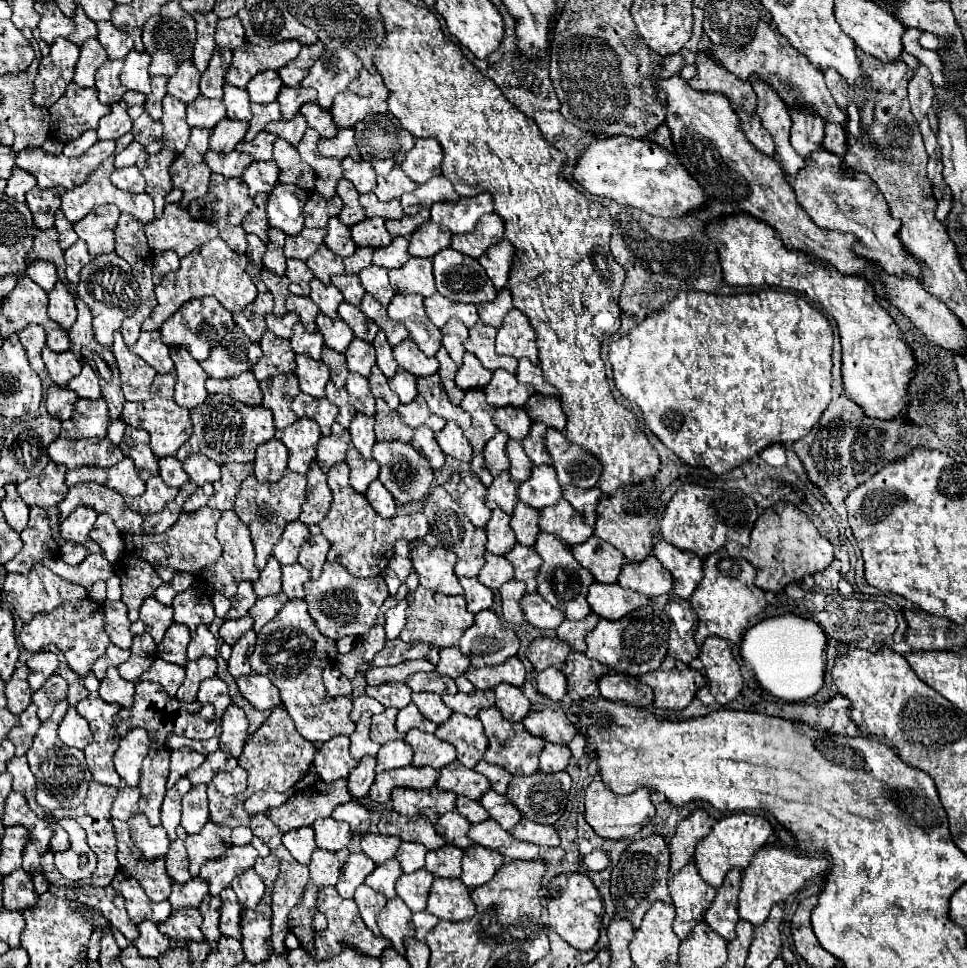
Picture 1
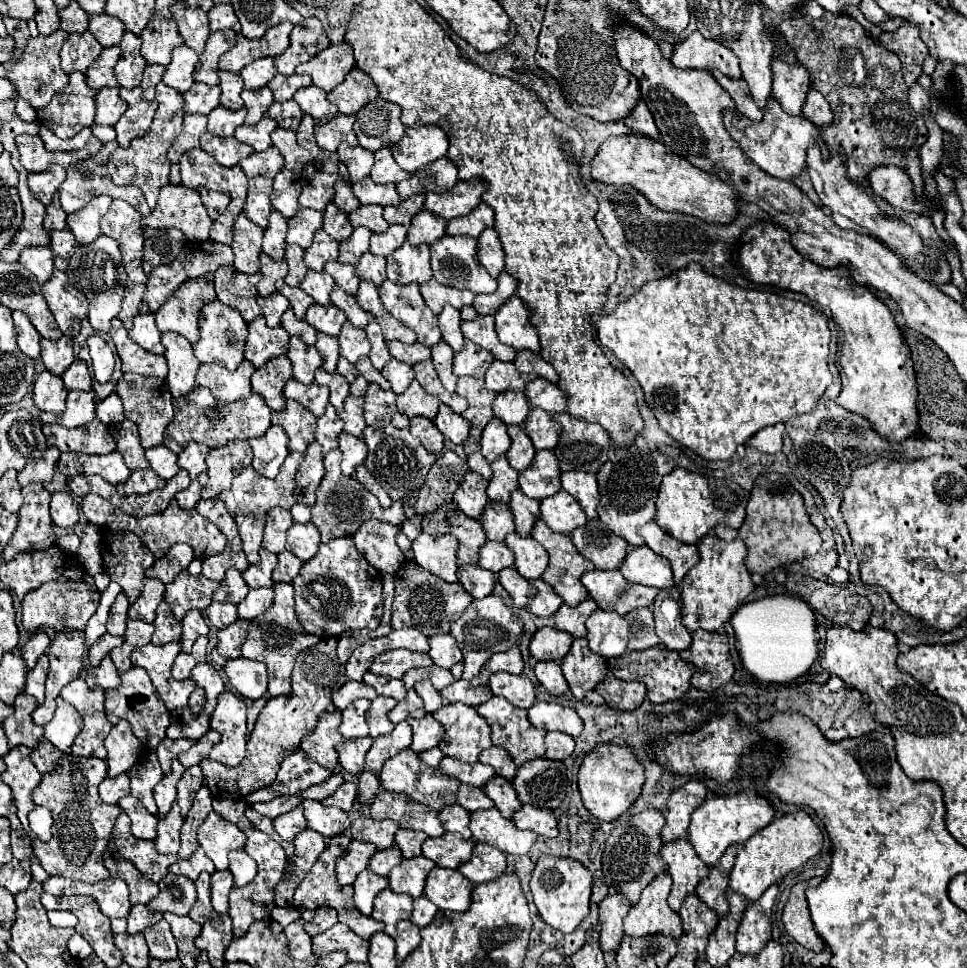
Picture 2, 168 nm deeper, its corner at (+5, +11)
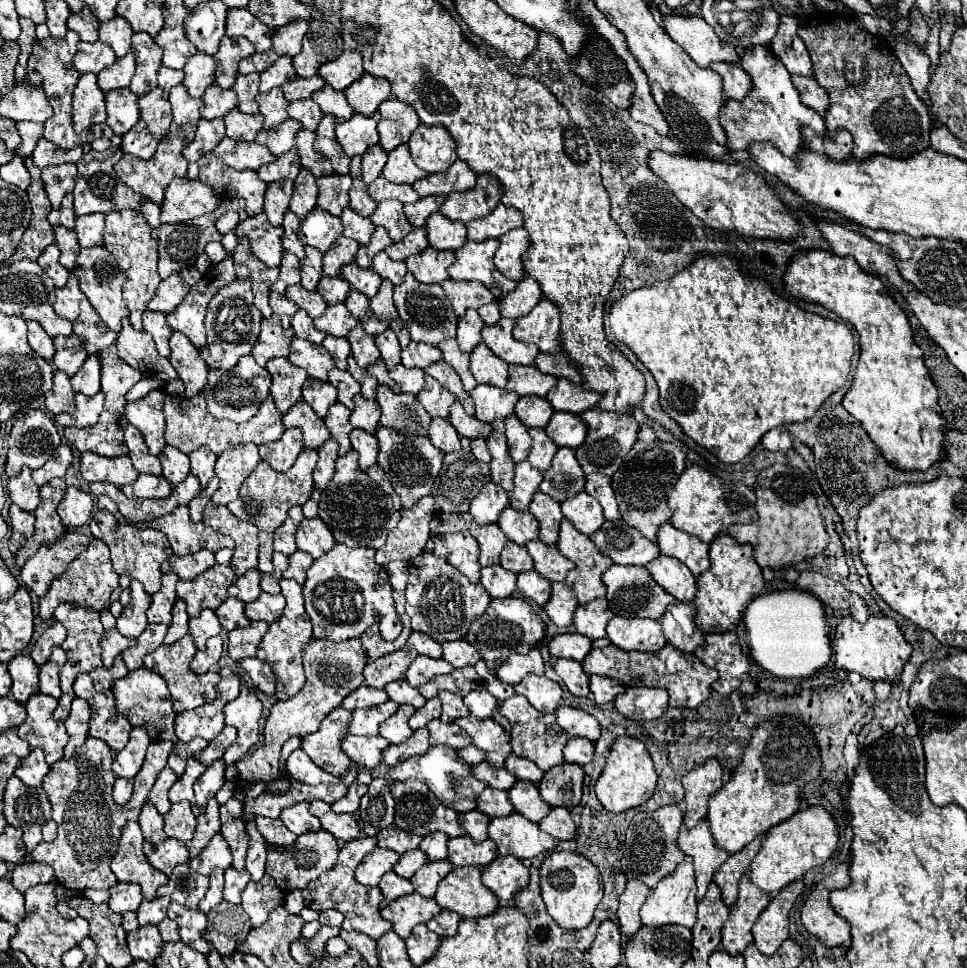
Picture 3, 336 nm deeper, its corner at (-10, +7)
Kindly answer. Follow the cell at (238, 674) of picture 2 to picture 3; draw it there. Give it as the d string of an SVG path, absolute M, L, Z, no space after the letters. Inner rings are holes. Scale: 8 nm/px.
M244 657L244 659L240 661L240 667L244 669L244 673L248 673L248 677L254 681L254 685L256 685L262 693L274 695L276 679L274 679L272 669L270 669L264 661L260 661L260 659L256 659L256 657Z

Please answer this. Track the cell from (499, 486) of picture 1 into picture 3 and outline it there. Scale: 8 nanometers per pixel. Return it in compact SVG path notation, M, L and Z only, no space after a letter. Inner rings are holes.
M528 461L518 463L514 475L514 489L510 493L510 507L518 511L526 511L532 501L532 495L538 491L542 477L544 475L538 469L534 469Z

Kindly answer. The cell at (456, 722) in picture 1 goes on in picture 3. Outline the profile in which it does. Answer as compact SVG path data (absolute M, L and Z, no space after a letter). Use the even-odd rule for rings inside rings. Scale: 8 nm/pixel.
M466 715L454 721L458 727L462 727L474 741L476 747L488 753L488 763L492 765L504 765L510 747L510 737L504 733L504 727L498 725L494 719L480 719L476 715Z

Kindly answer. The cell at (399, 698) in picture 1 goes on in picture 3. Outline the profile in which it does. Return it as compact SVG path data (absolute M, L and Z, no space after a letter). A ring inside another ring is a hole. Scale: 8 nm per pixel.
M392 681L392 683L388 683L386 685L386 693L398 705L412 705L414 709L420 709L426 703L426 699L420 695L420 691L410 687L406 681Z

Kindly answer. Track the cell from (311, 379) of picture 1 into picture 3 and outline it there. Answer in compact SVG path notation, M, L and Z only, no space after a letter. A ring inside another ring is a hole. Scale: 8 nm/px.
M298 337L292 339L288 359L292 365L306 369L308 375L318 381L328 381L328 371L334 367L332 357L328 355L328 351L324 351L322 345L312 345L310 341Z

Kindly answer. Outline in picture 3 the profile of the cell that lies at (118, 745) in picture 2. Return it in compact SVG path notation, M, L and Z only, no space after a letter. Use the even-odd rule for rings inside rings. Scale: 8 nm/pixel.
M134 727L130 731L128 745L120 753L116 753L116 757L114 757L114 763L112 763L114 775L124 777L124 779L134 779L142 767L148 745L150 745L150 737L148 737L146 729Z

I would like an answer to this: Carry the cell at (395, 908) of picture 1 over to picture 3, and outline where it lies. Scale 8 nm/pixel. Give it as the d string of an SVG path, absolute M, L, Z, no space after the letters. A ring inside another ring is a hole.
M412 893L386 905L380 915L394 925L392 929L400 939L406 939L416 925L428 923L440 911L442 909L434 899L426 899L418 893Z

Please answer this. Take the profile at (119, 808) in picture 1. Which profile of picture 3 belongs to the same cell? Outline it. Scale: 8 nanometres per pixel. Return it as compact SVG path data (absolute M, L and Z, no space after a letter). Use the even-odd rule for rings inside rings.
M116 779L114 793L112 793L114 801L118 805L126 805L128 799L130 799L130 795L132 795L132 781L130 779Z

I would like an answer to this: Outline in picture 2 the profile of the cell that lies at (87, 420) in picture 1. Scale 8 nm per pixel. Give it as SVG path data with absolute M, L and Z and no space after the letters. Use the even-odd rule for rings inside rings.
M69 391L65 413L53 417L49 413L41 413L43 423L57 423L63 427L79 427L95 419L95 393L93 391Z

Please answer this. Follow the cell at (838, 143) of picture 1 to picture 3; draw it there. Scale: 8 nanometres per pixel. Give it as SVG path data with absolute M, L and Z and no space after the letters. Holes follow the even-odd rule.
M792 75L792 83L800 93L800 99L806 107L814 109L818 115L822 115L828 109L828 95L826 91L816 83L814 77L800 77L800 75Z

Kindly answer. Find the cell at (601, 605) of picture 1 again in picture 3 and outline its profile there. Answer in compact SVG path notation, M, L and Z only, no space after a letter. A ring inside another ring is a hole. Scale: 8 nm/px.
M612 565L604 573L604 585L608 589L606 599L612 605L614 615L624 615L624 617L650 617L650 619L660 619L672 601L676 601L670 593L666 593L648 573L646 567L636 567L636 565Z

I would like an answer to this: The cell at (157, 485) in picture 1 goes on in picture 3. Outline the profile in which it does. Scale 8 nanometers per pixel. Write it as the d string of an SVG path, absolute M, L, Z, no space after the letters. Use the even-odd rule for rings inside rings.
M138 475L134 483L122 487L122 493L130 499L162 499L168 497L170 491L172 485L156 475Z

